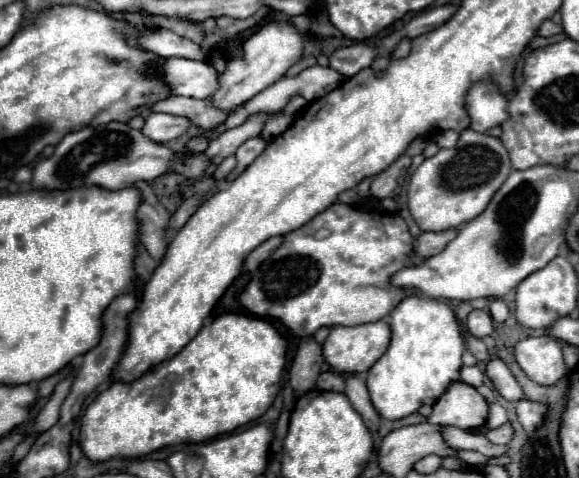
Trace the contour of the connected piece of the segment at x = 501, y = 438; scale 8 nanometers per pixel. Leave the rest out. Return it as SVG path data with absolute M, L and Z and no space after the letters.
M504 424L502 428L490 430L490 432L486 434L486 438L488 438L492 444L508 444L510 438L512 438L512 426L510 426L510 424Z

